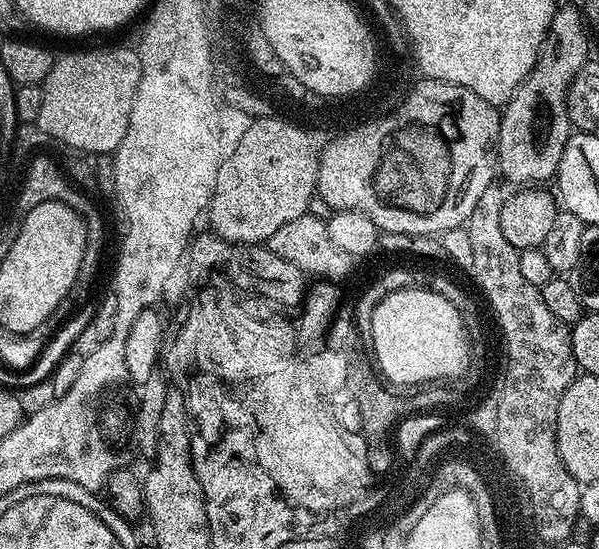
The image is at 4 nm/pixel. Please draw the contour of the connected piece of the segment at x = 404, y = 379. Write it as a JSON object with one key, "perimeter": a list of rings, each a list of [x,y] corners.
{"perimeter":[[[403,288],[378,301],[368,329],[370,342],[374,345],[374,358],[387,383],[398,388],[418,388],[423,384],[438,384],[461,376],[462,362],[466,362],[466,338],[462,338],[463,311],[449,300],[445,293],[434,288]]]}

